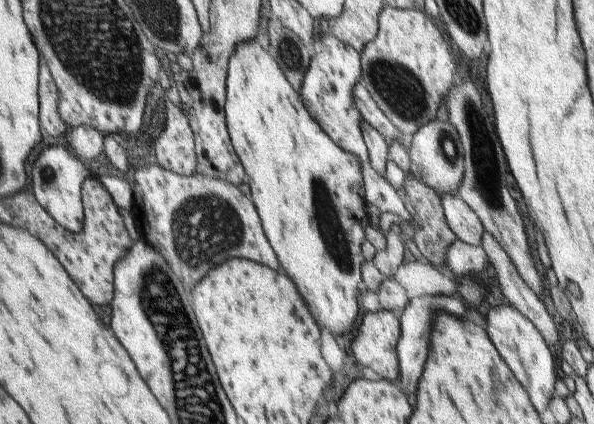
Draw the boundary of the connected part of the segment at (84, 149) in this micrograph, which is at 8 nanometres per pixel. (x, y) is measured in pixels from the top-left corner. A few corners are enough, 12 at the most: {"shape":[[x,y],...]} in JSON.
{"shape":[[89,126],[71,128],[63,137],[83,159],[105,151],[102,131]]}

